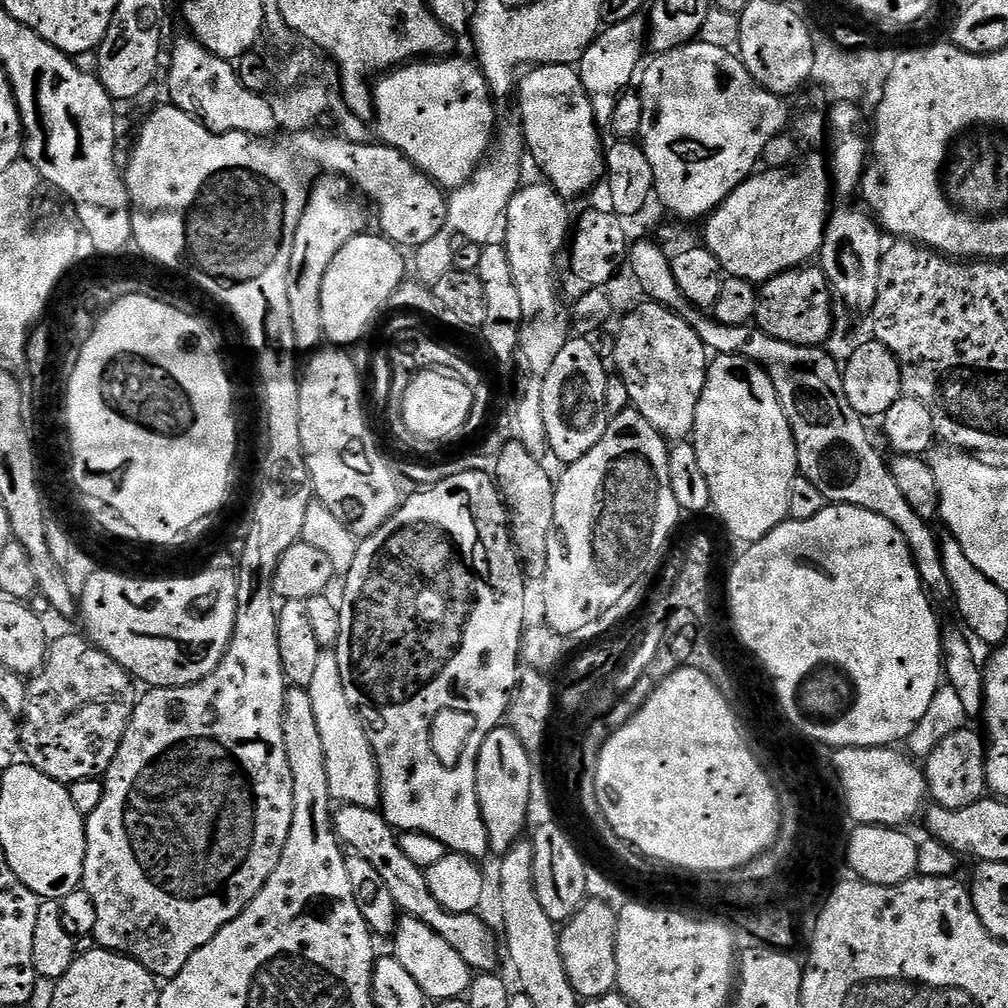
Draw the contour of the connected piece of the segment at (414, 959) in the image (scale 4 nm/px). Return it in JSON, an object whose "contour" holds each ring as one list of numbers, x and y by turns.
{"contour":[[401,915,394,933,395,940,396,960,406,966,406,970,413,975,414,982,422,986,429,998,437,1002,458,1000,467,993,474,979,473,969,460,957,458,950,454,950,454,946,450,946,450,942,446,942,446,938,439,936,433,928,426,926,426,922,416,916]]}

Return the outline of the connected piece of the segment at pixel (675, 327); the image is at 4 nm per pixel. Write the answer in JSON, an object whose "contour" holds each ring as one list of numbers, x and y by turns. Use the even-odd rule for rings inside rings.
{"contour":[[643,302,624,316,616,332,615,371,626,382,626,394,636,409,668,442,687,441,694,430,698,398,706,386,708,347,678,314,661,304]]}

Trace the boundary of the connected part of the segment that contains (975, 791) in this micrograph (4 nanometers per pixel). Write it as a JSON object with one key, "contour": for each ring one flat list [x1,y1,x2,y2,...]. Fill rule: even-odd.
{"contour":[[965,726,949,734,938,744,922,764,924,780,928,783,928,796,933,805,962,810,962,806,974,806,974,802,985,799,988,792,986,782,986,740]]}

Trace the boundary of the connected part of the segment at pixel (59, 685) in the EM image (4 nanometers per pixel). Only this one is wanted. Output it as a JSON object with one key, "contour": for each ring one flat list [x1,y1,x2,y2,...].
{"contour":[[77,634,60,636,57,640,55,637,49,643,43,668,27,681,27,685,26,706,20,726,25,761,60,784,103,777,118,754,118,746,122,746,122,738,136,709,138,691,133,677,87,636]]}

